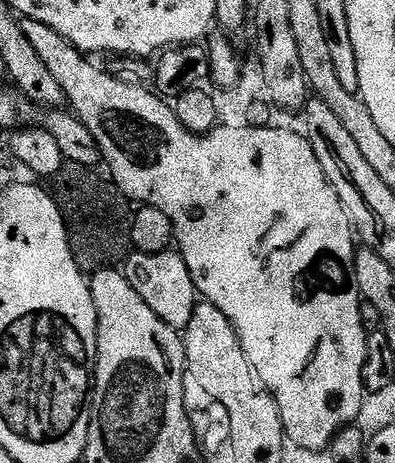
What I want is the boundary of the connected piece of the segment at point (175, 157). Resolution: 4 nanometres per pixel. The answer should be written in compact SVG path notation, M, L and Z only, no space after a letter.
M25 19L21 21L21 30L23 35L27 35L31 47L35 47L39 59L43 59L47 71L51 71L51 75L55 75L55 83L59 83L59 87L64 91L68 108L73 116L77 117L94 136L95 143L98 144L98 151L101 153L101 161L104 167L106 165L109 168L110 174L108 173L108 176L114 186L120 189L130 202L141 201L137 203L142 206L155 207L159 211L163 211L163 215L167 215L167 219L171 219L176 248L187 263L187 271L191 271L191 279L195 283L198 294L208 304L219 307L219 311L223 311L223 315L227 315L227 319L233 325L233 330L237 333L245 357L249 360L249 365L258 379L265 384L265 388L269 390L269 394L273 396L275 402L280 402L289 433L292 433L301 445L331 445L338 432L356 422L357 416L360 415L360 409L351 409L347 413L347 419L343 417L343 413L333 415L329 411L329 397L331 395L367 394L363 371L365 370L365 356L369 342L365 321L361 318L363 298L357 289L357 280L353 277L355 229L345 213L339 195L331 187L319 159L315 159L315 151L311 147L308 136L301 134L300 137L299 134L292 133L289 129L277 129L277 127L246 128L243 130L227 130L216 127L203 135L193 134L187 131L182 123L179 123L179 119L174 113L174 106L168 100L162 99L156 92L150 91L148 88L133 84L132 81L118 79L102 66L101 70L99 66L92 65L89 62L92 60L88 56L82 55L71 42L63 39L63 35L59 35L59 31L51 31L51 27L47 27L47 23Z

